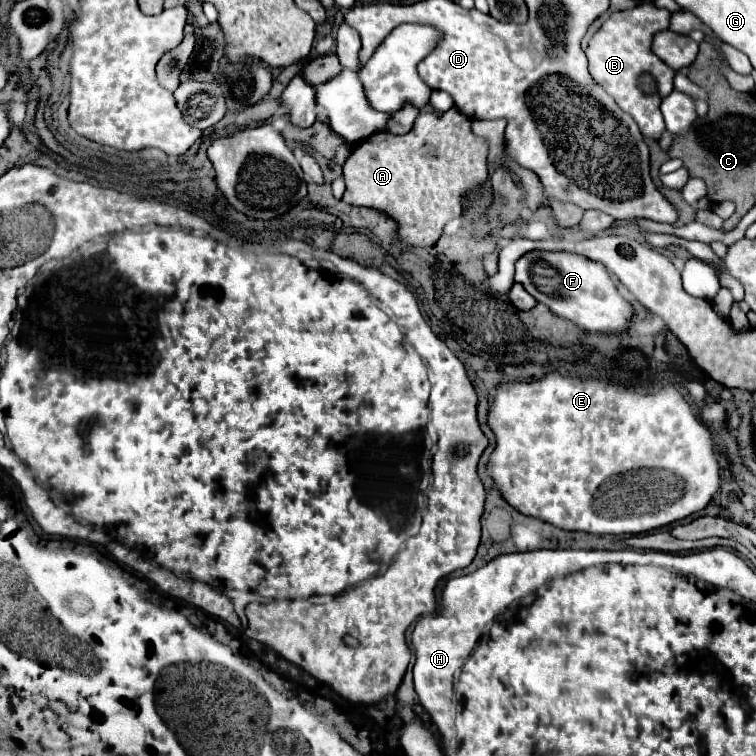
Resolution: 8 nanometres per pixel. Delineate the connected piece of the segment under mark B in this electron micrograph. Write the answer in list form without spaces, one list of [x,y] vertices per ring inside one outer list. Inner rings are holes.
[[[651,1],[641,3],[627,11],[611,13],[611,17],[603,23],[603,27],[593,35],[585,51],[589,59],[589,73],[593,75],[593,79],[615,99],[615,103],[625,113],[629,113],[635,119],[641,133],[655,141],[659,141],[665,131],[665,121],[659,111],[659,105],[661,99],[673,91],[675,71],[651,51],[651,41],[655,33],[669,29],[669,19],[671,11],[657,9]],[[641,73],[649,73],[655,79],[657,93],[641,91],[639,87]]]

